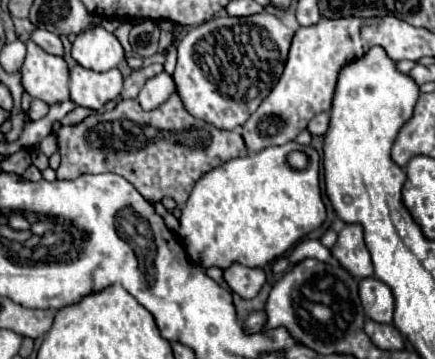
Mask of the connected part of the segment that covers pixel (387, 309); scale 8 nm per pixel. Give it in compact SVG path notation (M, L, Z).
M375 277L359 281L359 297L365 315L377 323L393 323L393 295L391 289Z

